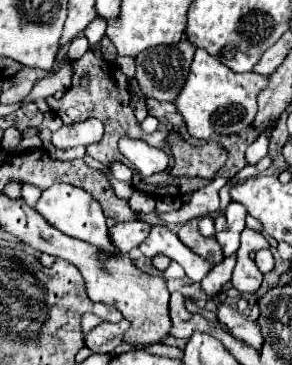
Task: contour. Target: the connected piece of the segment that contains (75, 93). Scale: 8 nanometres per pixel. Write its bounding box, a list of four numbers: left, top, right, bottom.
[46,51,194,167]

